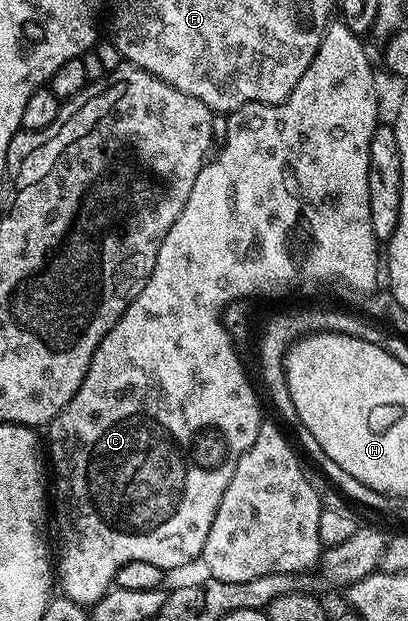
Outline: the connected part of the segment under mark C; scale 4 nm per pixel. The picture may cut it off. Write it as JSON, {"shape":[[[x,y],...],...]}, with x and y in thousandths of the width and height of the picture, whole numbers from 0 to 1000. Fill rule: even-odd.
{"shape":[[[833,34],[811,35],[755,111],[745,111],[745,124],[725,130],[701,161],[691,166],[600,166],[581,179],[561,180],[554,232],[534,251],[527,248],[495,264],[480,298],[471,298],[471,311],[461,311],[461,324],[451,324],[451,337],[441,337],[441,349],[422,356],[422,369],[412,369],[392,395],[392,407],[382,407],[382,427],[353,465],[343,465],[294,517],[284,517],[255,549],[245,549],[216,588],[216,601],[196,626],[186,626],[176,646],[167,646],[167,652],[157,652],[150,665],[118,683],[118,739],[132,744],[127,797],[142,802],[127,810],[127,836],[142,841],[142,887],[152,892],[137,900],[137,939],[145,947],[152,944],[150,957],[159,963],[203,974],[245,969],[260,953],[272,950],[289,918],[314,910],[314,903],[363,903],[370,910],[414,916],[456,913],[493,895],[510,852],[520,852],[520,833],[529,833],[529,820],[539,820],[539,800],[549,787],[559,787],[559,775],[569,775],[569,762],[578,762],[588,736],[598,736],[603,725],[623,715],[627,697],[647,680],[642,662],[632,657],[632,636],[544,520],[544,501],[564,486],[623,475],[701,475],[708,469],[730,469],[767,456],[850,456],[863,467],[890,472],[914,470],[929,461],[931,386],[912,375],[912,356],[902,343],[902,279],[907,229],[912,214],[931,201],[931,192],[917,114],[907,110],[907,95],[897,90],[897,76],[887,68],[880,56],[863,53],[863,47]]]}

